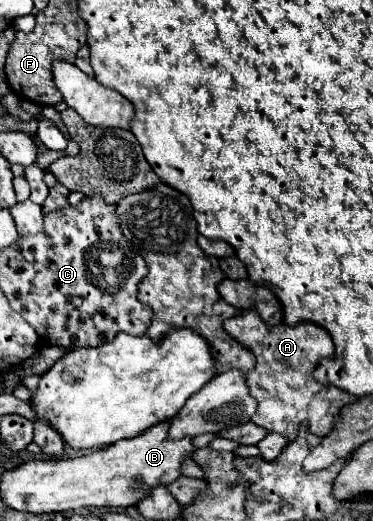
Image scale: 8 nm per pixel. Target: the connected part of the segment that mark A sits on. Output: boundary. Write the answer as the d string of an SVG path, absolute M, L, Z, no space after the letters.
M247 308L239 316L225 320L223 326L235 340L239 340L255 354L255 366L253 372L249 372L247 382L251 396L255 396L259 402L257 412L251 416L257 426L293 440L299 426L307 420L313 434L325 436L337 424L341 408L357 400L351 394L333 392L313 378L313 370L317 368L319 360L335 356L331 336L321 326L313 322L289 326L283 322L281 326L277 324L269 328L269 324L265 324L261 316L253 312L253 308Z

